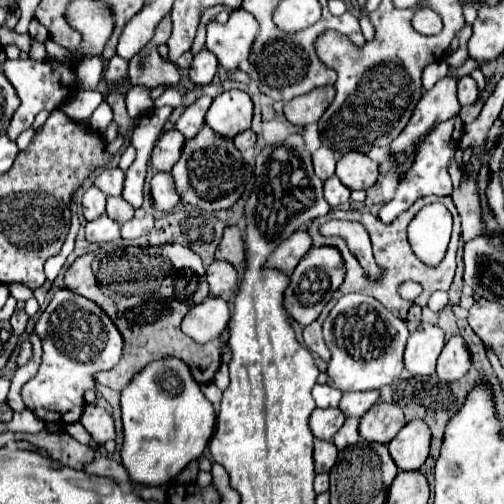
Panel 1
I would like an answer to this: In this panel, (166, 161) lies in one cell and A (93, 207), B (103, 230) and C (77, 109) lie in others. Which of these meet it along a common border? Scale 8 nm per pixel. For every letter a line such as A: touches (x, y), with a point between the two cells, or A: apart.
A: apart
B: apart
C: apart

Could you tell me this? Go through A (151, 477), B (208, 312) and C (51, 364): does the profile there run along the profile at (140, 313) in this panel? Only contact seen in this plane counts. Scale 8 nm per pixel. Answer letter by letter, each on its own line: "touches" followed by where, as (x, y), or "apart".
A: touches (161, 358)
B: touches (190, 336)
C: touches (110, 321)

